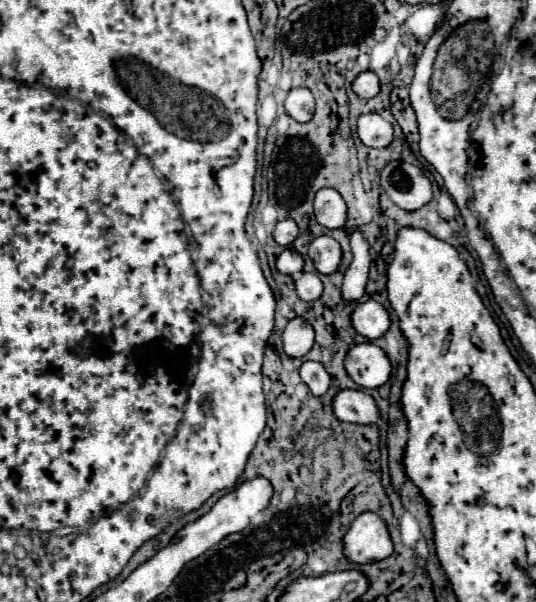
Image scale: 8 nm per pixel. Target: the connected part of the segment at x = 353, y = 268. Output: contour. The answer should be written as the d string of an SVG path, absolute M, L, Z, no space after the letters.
M363 232L351 234L351 252L353 252L353 262L345 272L345 280L341 288L345 300L357 300L365 294L371 258L369 258L369 244Z

